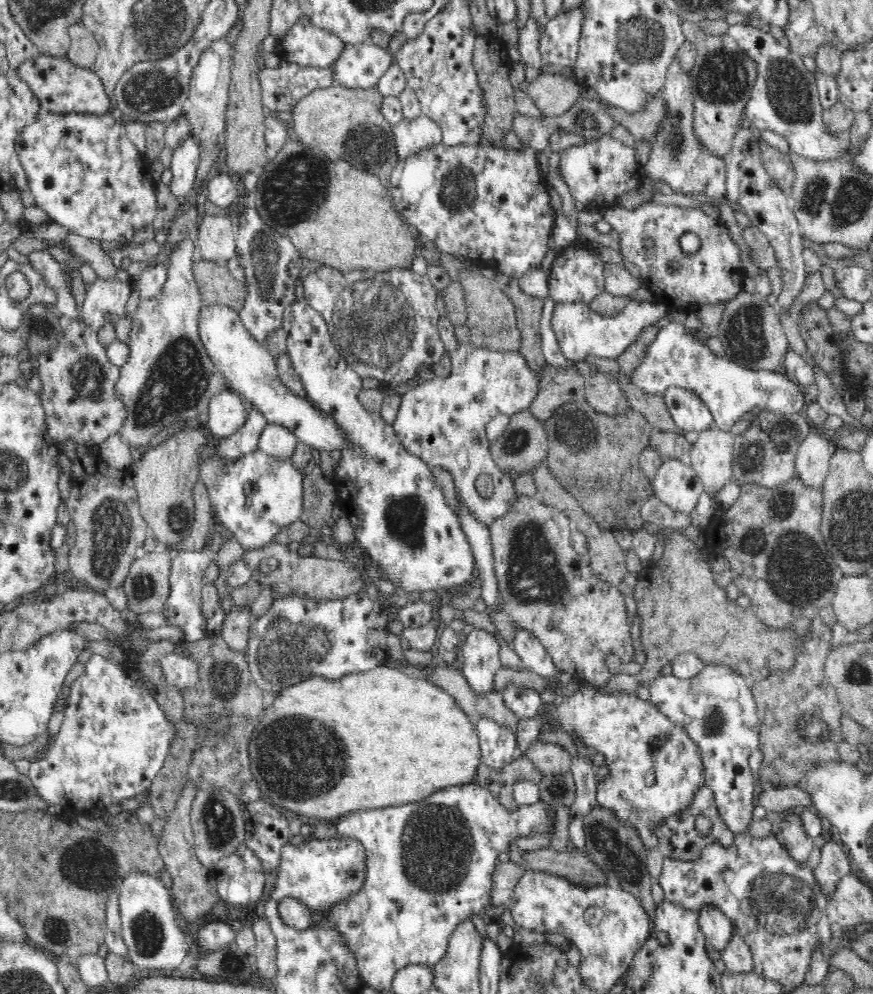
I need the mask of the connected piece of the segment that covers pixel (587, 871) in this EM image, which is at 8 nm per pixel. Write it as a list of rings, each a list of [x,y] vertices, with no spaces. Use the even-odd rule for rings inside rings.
[[[552,848],[526,849],[522,863],[529,869],[558,876],[582,889],[596,889],[607,884],[606,876],[590,861],[586,852],[556,852]]]

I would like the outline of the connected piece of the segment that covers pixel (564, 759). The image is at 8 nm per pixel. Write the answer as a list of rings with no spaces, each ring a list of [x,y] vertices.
[[[536,742],[526,754],[520,754],[520,757],[530,758],[542,776],[558,776],[571,772],[571,756],[572,754],[557,744],[545,742]]]

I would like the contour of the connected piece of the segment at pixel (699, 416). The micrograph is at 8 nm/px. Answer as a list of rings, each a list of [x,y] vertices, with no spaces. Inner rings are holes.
[[[670,386],[664,390],[664,397],[671,418],[680,430],[700,433],[715,426],[708,405],[694,390]]]

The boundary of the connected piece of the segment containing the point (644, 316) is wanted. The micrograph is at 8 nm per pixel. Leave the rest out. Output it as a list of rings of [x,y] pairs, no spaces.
[[[629,300],[618,314],[603,315],[597,314],[590,304],[583,302],[572,302],[572,304],[554,304],[552,312],[552,327],[556,332],[556,339],[560,343],[562,352],[569,359],[575,362],[582,362],[586,356],[597,358],[619,358],[625,354],[642,336],[642,332],[654,324],[658,324],[669,308],[660,300]]]

